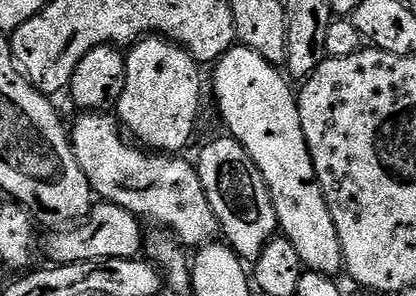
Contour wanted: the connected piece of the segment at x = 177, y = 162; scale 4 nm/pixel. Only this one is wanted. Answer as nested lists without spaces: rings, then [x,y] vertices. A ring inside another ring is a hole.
[[[86,112],[78,117],[78,120],[71,124],[73,153],[83,174],[87,174],[87,182],[92,186],[94,193],[99,194],[104,203],[119,206],[142,221],[154,220],[157,223],[154,225],[170,230],[189,250],[196,250],[204,245],[214,243],[218,239],[217,215],[211,210],[211,202],[207,202],[203,182],[199,182],[197,169],[190,161],[188,164],[187,161],[181,160],[185,158],[180,155],[155,153],[130,142],[116,115]]]

